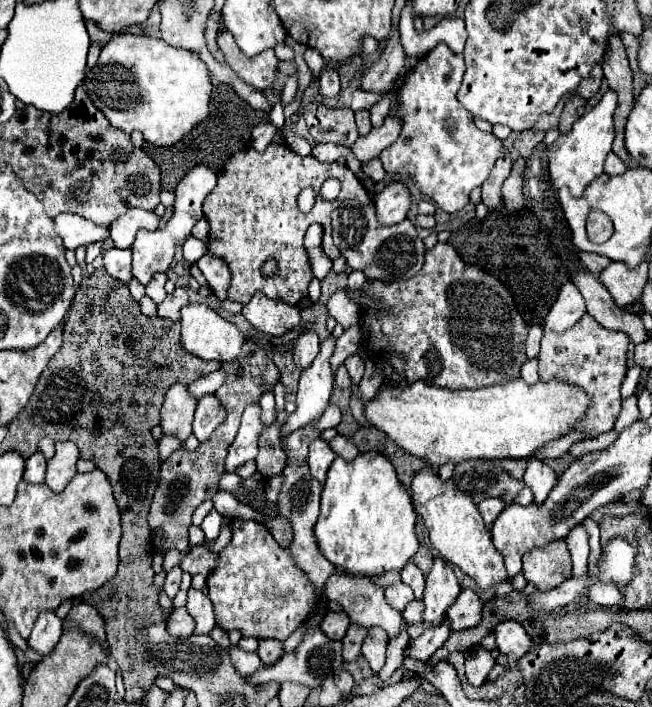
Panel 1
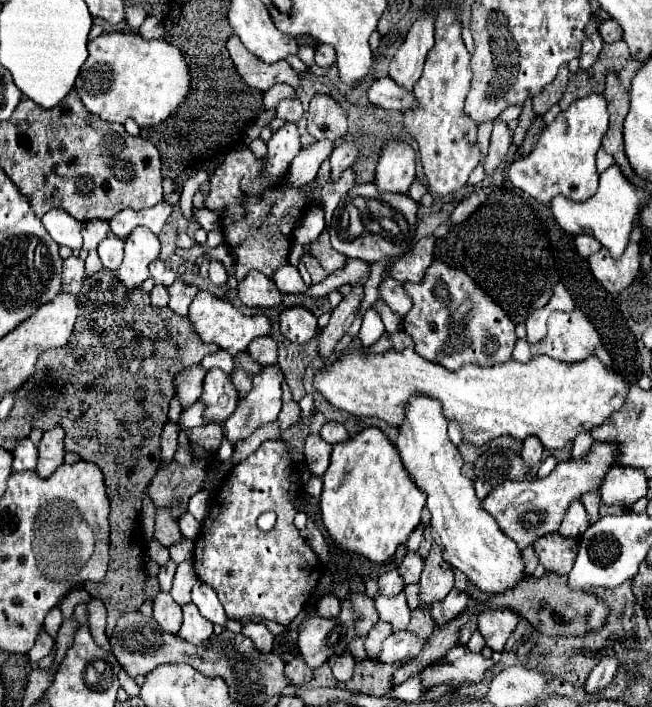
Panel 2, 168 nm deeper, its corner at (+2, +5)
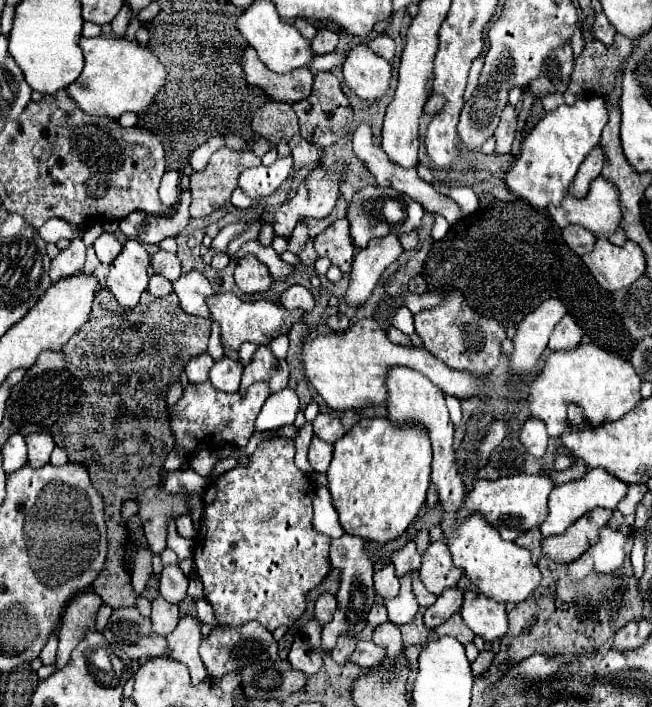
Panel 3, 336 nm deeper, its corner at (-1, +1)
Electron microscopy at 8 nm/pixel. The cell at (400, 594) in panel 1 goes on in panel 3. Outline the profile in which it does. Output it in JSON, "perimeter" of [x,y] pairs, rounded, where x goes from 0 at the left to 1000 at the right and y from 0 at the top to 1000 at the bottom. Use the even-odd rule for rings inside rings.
{"perimeter":[[[601,798],[589,801],[583,809],[574,812],[574,832],[577,840],[583,840],[586,846],[607,846],[613,837],[613,823],[607,818],[607,806]]]}

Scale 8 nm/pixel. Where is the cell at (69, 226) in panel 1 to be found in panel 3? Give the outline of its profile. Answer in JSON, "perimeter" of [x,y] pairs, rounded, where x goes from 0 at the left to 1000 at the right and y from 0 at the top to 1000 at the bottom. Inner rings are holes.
{"perimeter":[[[80,308],[80,311],[74,311],[58,328],[61,328],[61,334],[64,334],[71,342],[80,342],[80,345],[86,345],[86,342],[95,339],[95,337],[113,339],[113,337],[126,337],[126,334],[129,334],[129,325],[126,325],[126,322],[107,317],[107,314],[101,314],[101,311],[95,311],[95,308]]]}

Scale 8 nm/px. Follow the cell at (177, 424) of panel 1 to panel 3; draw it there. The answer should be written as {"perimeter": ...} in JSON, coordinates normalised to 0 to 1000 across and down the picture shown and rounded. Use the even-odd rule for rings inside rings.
{"perimeter":[[[319,498],[307,501],[307,506],[294,506],[294,512],[288,512],[288,518],[282,521],[288,540],[291,543],[310,543],[319,537],[319,526],[328,518],[328,509],[322,506]]]}

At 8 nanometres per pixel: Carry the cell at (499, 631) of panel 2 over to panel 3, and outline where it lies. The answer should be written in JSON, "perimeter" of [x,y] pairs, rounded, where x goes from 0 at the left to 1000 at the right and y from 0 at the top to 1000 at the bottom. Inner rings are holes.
{"perimeter":[[[727,835],[712,837],[712,854],[706,871],[715,880],[715,885],[727,897],[739,900],[739,905],[748,911],[767,905],[779,894],[776,857],[745,846],[736,837]]]}

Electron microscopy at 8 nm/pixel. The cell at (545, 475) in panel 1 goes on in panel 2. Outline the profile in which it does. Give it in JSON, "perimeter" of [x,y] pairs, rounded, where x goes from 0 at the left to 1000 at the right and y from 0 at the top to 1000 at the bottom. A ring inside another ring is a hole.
{"perimeter":[[[805,620],[802,634],[799,634],[799,648],[811,656],[811,659],[824,659],[833,651],[833,631],[830,625],[824,625],[824,620]]]}

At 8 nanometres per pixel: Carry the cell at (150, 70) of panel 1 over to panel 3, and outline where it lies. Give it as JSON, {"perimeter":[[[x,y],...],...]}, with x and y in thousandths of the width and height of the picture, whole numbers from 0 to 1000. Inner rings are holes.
{"perimeter":[[[147,51],[126,54],[123,68],[129,71],[129,99],[110,122],[104,122],[104,133],[113,144],[135,161],[160,164],[169,170],[181,170],[190,158],[218,161],[227,158],[239,144],[239,136],[255,119],[255,96],[252,91],[227,71],[215,65],[212,57],[175,54],[175,51]]]}

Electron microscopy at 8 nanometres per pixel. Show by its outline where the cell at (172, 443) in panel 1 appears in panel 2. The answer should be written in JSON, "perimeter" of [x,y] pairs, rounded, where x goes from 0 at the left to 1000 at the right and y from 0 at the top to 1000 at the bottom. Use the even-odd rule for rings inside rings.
{"perimeter":[[[302,566],[296,574],[290,574],[284,583],[281,583],[281,594],[275,597],[278,605],[287,603],[287,605],[296,605],[296,603],[317,603],[321,597],[314,597],[311,591],[311,574],[308,574],[308,566]]]}

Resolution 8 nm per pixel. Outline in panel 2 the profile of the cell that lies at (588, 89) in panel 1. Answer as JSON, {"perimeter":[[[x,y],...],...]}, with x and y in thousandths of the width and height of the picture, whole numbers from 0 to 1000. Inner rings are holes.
{"perimeter":[[[913,23],[903,28],[903,37],[900,37],[900,54],[897,54],[897,65],[891,71],[891,96],[900,99],[910,93],[910,88],[916,85],[919,74],[922,74],[922,65],[925,65],[925,57],[916,45],[916,31],[913,31]]]}

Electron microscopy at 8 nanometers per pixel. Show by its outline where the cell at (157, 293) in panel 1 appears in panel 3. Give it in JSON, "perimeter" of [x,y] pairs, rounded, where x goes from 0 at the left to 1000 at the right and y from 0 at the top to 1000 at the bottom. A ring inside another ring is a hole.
{"perimeter":[[[242,354],[233,362],[233,379],[236,379],[239,388],[255,390],[261,399],[270,399],[276,393],[276,368],[264,356]]]}

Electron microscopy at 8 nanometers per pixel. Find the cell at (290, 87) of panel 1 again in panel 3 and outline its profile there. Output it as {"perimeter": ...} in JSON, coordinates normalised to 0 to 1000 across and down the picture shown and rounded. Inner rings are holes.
{"perimeter":[[[457,188],[443,198],[443,208],[451,221],[451,238],[466,238],[466,235],[482,235],[491,232],[494,212],[488,207],[479,207]]]}

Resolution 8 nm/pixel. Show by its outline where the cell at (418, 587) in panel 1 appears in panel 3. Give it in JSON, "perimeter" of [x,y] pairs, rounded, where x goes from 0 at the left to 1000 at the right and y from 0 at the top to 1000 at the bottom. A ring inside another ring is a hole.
{"perimeter":[[[626,767],[617,778],[604,781],[601,784],[601,795],[607,801],[607,812],[610,818],[623,815],[623,812],[635,812],[644,806],[644,798],[647,798],[647,786],[644,781],[638,778],[638,769],[635,767]]]}

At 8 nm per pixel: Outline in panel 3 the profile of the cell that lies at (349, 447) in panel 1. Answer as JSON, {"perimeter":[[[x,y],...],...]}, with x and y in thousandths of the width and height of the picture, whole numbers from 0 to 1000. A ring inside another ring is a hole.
{"perimeter":[[[488,586],[479,600],[482,600],[482,614],[488,620],[506,625],[506,628],[512,628],[518,620],[525,620],[531,614],[521,594],[515,588],[509,588],[509,586]]]}

